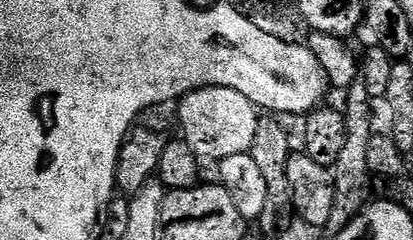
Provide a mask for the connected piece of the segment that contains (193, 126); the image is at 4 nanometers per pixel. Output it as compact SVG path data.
M206 86L189 92L178 99L179 126L183 129L182 141L193 148L200 160L207 158L212 164L218 164L229 156L248 153L257 134L258 122L261 119L259 107L254 106L248 98L241 96L233 88Z

